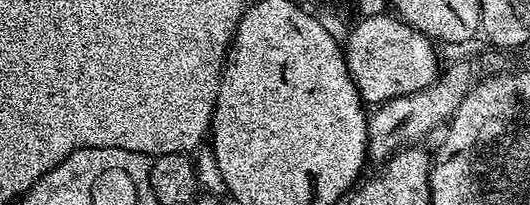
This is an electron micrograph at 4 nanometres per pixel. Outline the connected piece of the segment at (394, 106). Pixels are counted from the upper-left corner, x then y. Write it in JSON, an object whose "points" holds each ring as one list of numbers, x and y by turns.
{"points":[[462,60,450,69,443,71,432,86,420,90,416,94,397,96,394,100,387,100,379,104,368,116,368,138,366,151,369,159,381,166,400,149,419,145,426,134,433,128,441,129,453,120,458,107,466,95,479,83,478,64,474,60]]}

